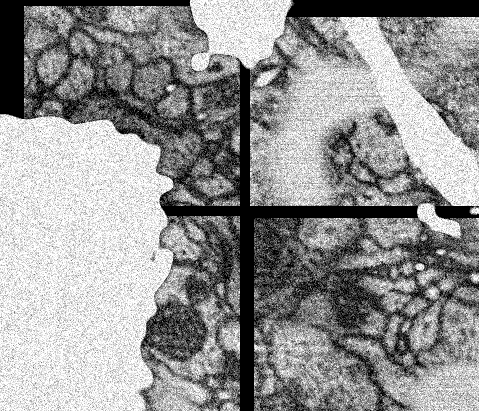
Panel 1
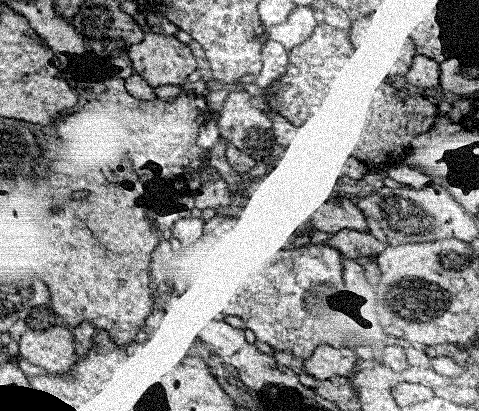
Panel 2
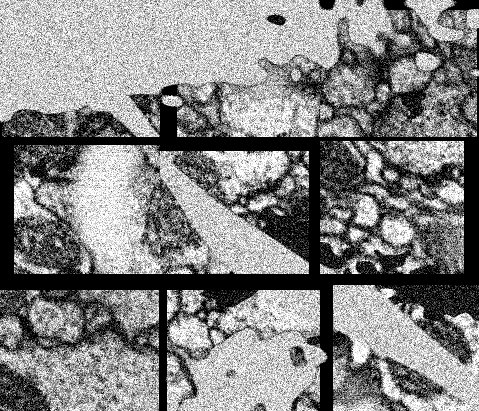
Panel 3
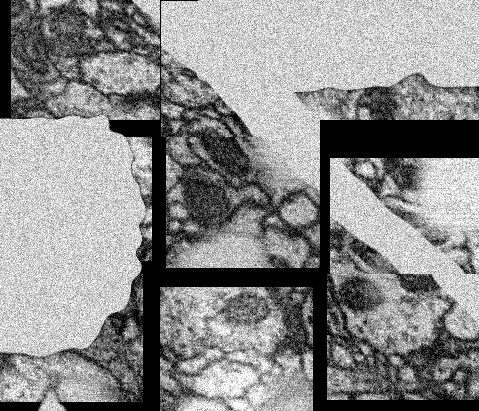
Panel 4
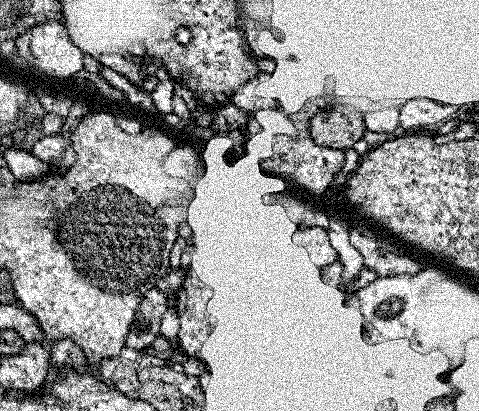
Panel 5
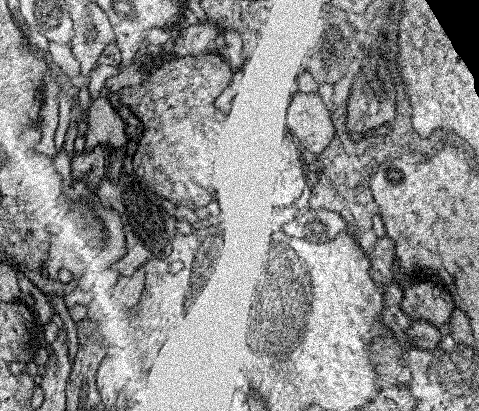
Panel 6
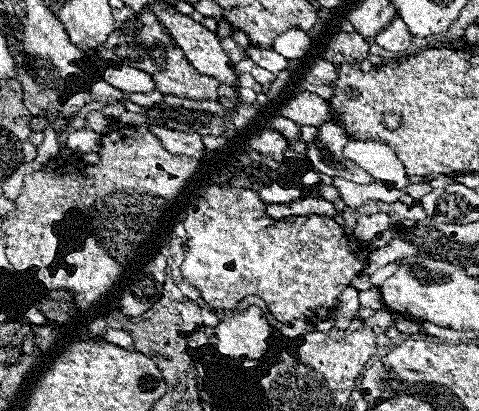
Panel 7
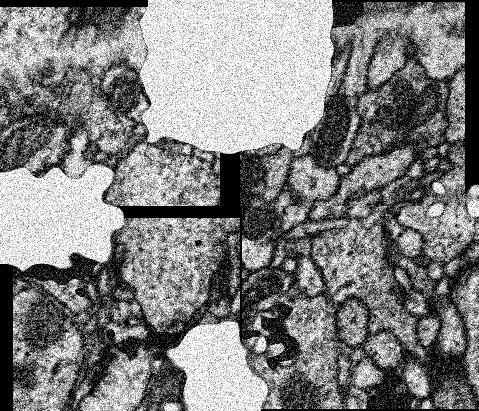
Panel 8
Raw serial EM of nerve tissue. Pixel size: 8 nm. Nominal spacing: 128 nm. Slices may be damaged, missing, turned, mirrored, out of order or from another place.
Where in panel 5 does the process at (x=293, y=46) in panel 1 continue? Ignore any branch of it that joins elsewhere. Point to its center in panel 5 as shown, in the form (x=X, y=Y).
(x=52, y=61)

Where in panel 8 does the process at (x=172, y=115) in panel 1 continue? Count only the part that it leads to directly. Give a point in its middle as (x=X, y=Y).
(x=365, y=375)

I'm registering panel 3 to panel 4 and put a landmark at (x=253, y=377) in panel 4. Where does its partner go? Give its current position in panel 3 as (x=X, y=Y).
(x=302, y=409)

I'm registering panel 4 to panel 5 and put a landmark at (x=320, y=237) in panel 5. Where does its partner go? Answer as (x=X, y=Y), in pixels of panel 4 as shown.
(x=295, y=223)

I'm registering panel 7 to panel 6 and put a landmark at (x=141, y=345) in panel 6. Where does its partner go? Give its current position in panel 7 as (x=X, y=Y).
(x=134, y=143)

